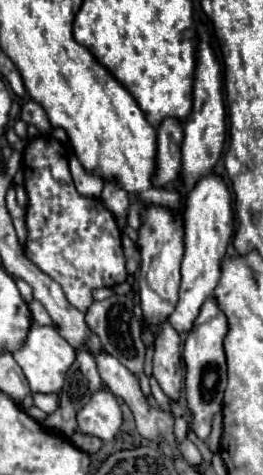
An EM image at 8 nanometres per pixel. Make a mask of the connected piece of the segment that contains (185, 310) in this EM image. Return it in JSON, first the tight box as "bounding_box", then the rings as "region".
{"bounding_box":[169,172,234,332],"region":[[[215,172],[203,176],[187,194],[187,200],[185,200],[185,212],[183,212],[185,254],[181,264],[181,288],[179,288],[177,308],[169,316],[169,324],[177,332],[191,330],[203,302],[213,294],[213,288],[217,286],[221,276],[221,258],[227,252],[227,244],[233,237],[234,230],[232,195],[229,194],[227,184]]]}

